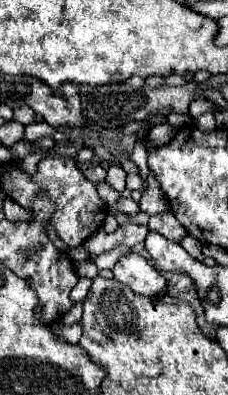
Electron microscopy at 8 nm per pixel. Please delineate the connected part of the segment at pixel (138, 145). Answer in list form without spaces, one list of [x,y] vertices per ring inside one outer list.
[[[137,137],[133,153],[131,155],[131,160],[137,165],[139,169],[139,174],[144,180],[144,189],[147,189],[147,176],[149,174],[149,167],[147,164],[147,152],[143,144],[143,139]]]

